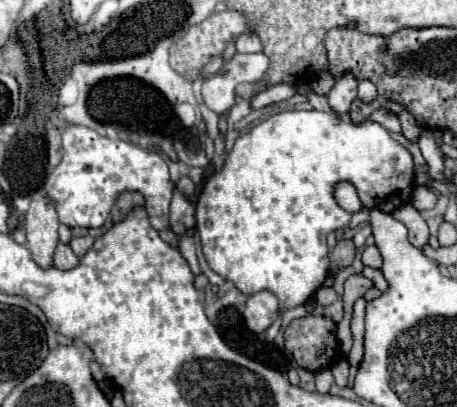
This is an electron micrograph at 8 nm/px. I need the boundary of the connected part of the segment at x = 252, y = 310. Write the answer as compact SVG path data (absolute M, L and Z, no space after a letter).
M271 291L249 295L243 319L253 333L263 333L279 317L279 301Z

